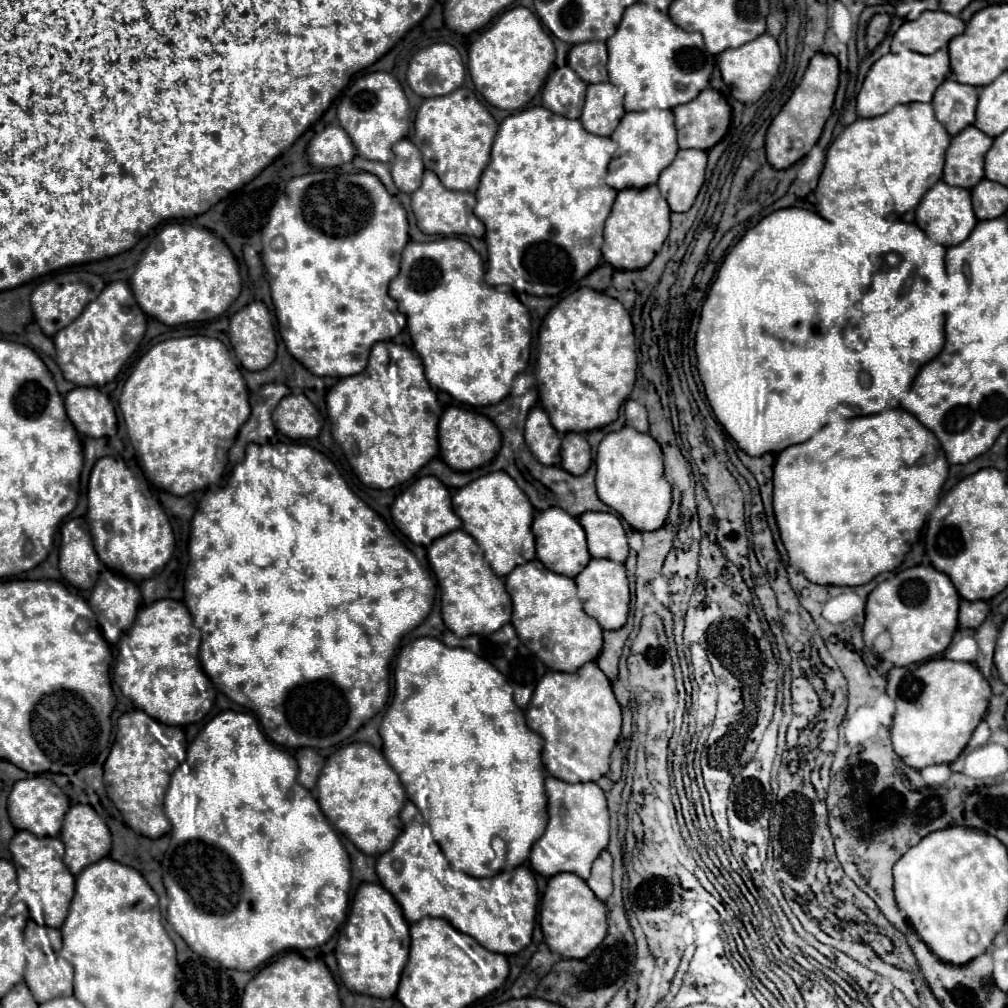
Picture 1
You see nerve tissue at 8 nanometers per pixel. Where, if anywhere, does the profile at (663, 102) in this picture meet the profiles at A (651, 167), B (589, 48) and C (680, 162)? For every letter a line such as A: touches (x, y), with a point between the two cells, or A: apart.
A: touches (649, 109)
B: touches (606, 63)
C: apart

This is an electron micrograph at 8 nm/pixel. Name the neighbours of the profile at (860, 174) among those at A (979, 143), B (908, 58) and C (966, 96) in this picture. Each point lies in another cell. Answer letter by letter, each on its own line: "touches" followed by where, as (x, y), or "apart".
A: touches (944, 157)
B: touches (867, 116)
C: touches (938, 120)

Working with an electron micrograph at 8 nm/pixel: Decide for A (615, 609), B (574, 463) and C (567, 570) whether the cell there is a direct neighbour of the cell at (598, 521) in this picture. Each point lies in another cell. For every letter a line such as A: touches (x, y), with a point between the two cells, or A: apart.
A: touches (609, 559)
B: apart
C: touches (585, 537)

